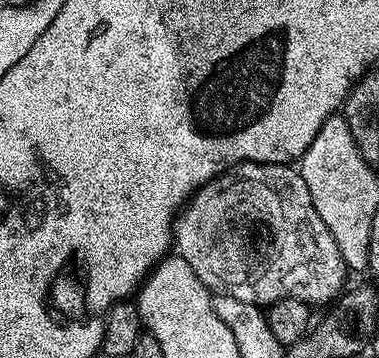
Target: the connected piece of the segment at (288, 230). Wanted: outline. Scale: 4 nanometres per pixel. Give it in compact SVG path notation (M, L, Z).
M242 162L239 166L234 166L218 178L212 179L211 182L206 182L199 190L195 190L194 195L188 199L186 205L179 209L174 219L172 242L176 247L177 257L188 260L192 272L196 272L196 276L200 276L202 283L211 292L236 296L236 300L254 302L257 306L263 308L269 307L271 302L280 301L281 298L295 298L311 304L330 301L330 303L333 303L343 293L344 287L347 285L348 271L340 256L340 248L336 248L336 240L332 240L332 232L328 232L328 228L324 228L324 220L320 220L320 215L316 213L316 207L312 205L312 196L308 196L308 184L304 184L301 173L290 164Z

